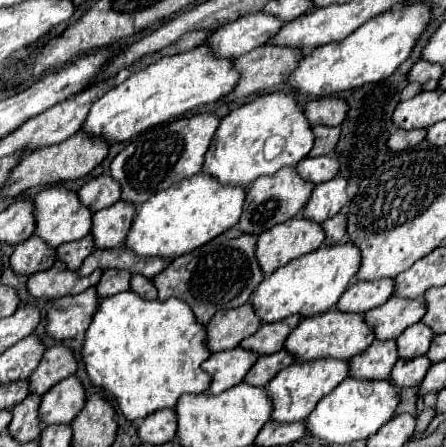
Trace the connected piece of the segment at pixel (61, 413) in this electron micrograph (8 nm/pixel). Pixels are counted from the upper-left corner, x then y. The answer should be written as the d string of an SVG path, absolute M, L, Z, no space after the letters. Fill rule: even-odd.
M76 376L64 378L42 396L40 410L38 410L40 422L44 426L70 424L82 410L84 402L86 396L78 378Z

